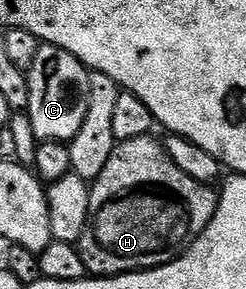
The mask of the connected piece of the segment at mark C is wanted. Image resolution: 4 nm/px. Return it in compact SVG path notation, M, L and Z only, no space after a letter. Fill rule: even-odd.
M42 43L35 62L28 70L29 107L27 115L31 122L31 130L35 130L38 142L43 140L59 140L68 142L79 134L83 126L83 118L87 118L87 106L91 102L90 69L86 68L75 54L67 54L54 44Z

